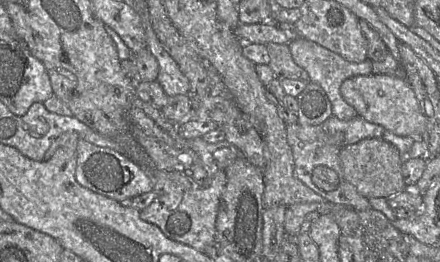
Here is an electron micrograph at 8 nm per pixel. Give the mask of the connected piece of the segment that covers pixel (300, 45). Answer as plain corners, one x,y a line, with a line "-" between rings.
302,37
291,40
288,45
294,62
299,67
306,70
309,75
309,81
318,84
325,91
332,105
333,115
343,121
350,120
358,116
356,110
343,99
340,87
348,78
360,75
371,75
373,61
366,59
361,63
349,62
341,55
322,47
316,42

